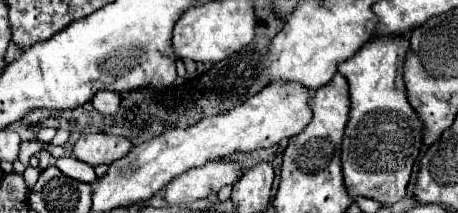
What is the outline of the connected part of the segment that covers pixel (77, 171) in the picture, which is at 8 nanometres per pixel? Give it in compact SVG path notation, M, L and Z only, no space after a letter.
M62 157L56 161L56 167L64 173L70 175L72 179L78 179L82 183L94 183L98 177L94 173L94 169L82 161L78 161L76 157Z

